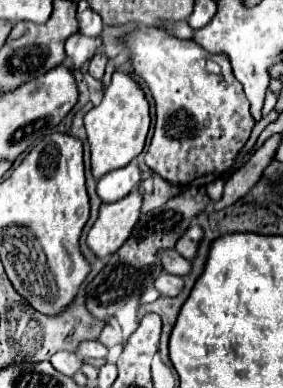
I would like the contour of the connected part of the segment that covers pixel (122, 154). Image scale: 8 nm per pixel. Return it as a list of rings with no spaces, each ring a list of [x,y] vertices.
[[[124,71],[112,75],[112,83],[104,91],[104,99],[98,107],[92,107],[84,117],[84,127],[92,151],[92,173],[96,179],[128,165],[144,149],[150,129],[150,103],[140,85]]]

